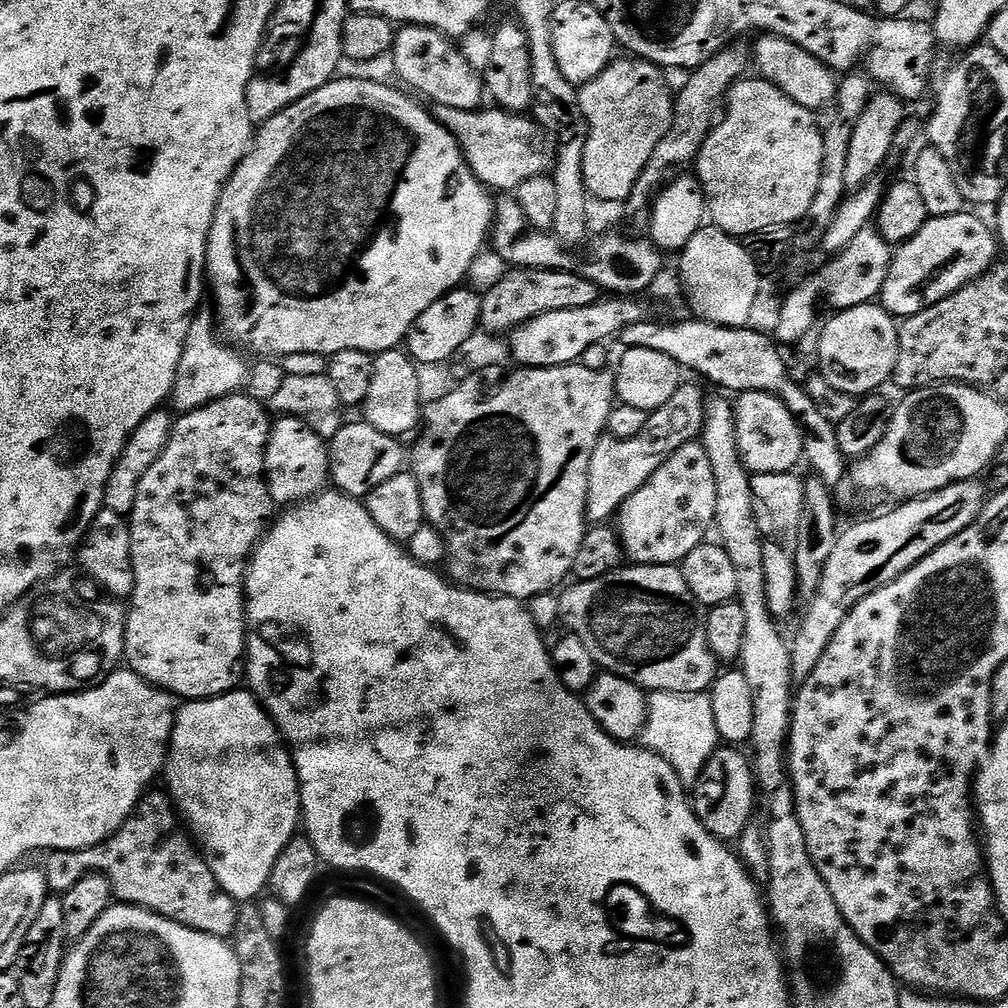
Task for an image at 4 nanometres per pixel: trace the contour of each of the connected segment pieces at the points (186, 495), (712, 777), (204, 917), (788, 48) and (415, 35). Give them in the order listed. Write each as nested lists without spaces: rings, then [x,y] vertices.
[[[237,394],[223,396],[220,400],[210,402],[193,412],[185,412],[175,417],[172,433],[166,442],[166,450],[142,474],[142,482],[138,482],[138,496],[134,498],[134,510],[127,517],[128,529],[132,535],[130,554],[134,570],[134,590],[130,597],[130,605],[126,612],[124,625],[124,660],[131,671],[137,672],[147,684],[161,688],[173,698],[181,701],[209,700],[211,696],[221,696],[227,692],[235,692],[241,687],[240,675],[246,672],[246,645],[248,629],[246,627],[246,568],[240,563],[253,555],[254,549],[264,539],[269,527],[268,515],[274,511],[272,499],[268,497],[268,486],[264,478],[264,455],[270,438],[273,421],[270,412],[262,403],[252,396]]]
[[[721,746],[706,762],[700,775],[700,781],[694,785],[691,793],[692,808],[696,816],[719,840],[725,842],[739,841],[742,830],[753,823],[752,811],[758,808],[758,789],[756,786],[756,773],[752,771],[752,762],[747,755],[744,756],[739,747]]]
[[[149,791],[141,798],[127,822],[110,839],[80,852],[51,853],[42,864],[49,893],[66,893],[89,872],[99,872],[112,883],[113,897],[121,904],[149,908],[202,934],[231,937],[235,930],[237,901],[232,900],[230,894],[218,886],[214,874],[210,874],[210,866],[182,827],[171,799],[163,791],[156,791]]]
[[[764,34],[754,48],[754,68],[758,71],[759,79],[769,80],[775,88],[782,90],[798,106],[807,108],[809,112],[819,113],[819,108],[831,109],[836,103],[836,90],[838,87],[837,73],[827,68],[814,54],[802,50],[794,42],[790,42],[781,36]]]
[[[404,26],[397,31],[392,50],[390,53],[390,61],[396,67],[396,72],[400,75],[399,83],[407,86],[413,93],[424,92],[423,99],[425,101],[432,100],[433,105],[441,104],[442,106],[454,106],[454,110],[470,110],[477,111],[481,107],[480,104],[486,100],[486,85],[481,69],[475,68],[468,61],[468,56],[459,48],[455,39],[449,38],[444,33],[434,30],[433,28],[417,28],[415,26]]]

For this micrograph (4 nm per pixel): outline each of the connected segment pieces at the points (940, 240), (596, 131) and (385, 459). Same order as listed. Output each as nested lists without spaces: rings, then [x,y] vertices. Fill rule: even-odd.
[[[965,210],[963,212],[959,212],[958,214],[954,214],[953,216],[934,216],[929,218],[926,223],[922,226],[922,230],[918,230],[918,234],[914,234],[914,238],[910,238],[906,243],[899,245],[895,249],[894,255],[892,257],[892,265],[890,266],[890,270],[886,274],[886,282],[882,286],[882,290],[880,291],[880,295],[878,297],[879,303],[887,310],[891,312],[893,317],[896,318],[907,318],[913,316],[914,314],[918,314],[922,310],[926,310],[930,306],[934,306],[938,302],[942,302],[949,296],[950,294],[954,294],[959,290],[962,286],[966,286],[970,282],[974,282],[978,277],[985,275],[993,267],[992,264],[996,260],[996,248],[998,249],[998,236],[995,231],[991,227],[988,228],[983,224],[982,221],[979,220],[976,216],[971,216],[971,211]]]
[[[639,58],[613,59],[598,78],[579,85],[579,101],[583,116],[583,127],[588,128],[588,137],[584,140],[584,149],[579,153],[582,158],[582,174],[584,189],[589,197],[605,199],[606,202],[624,204],[630,198],[646,162],[650,162],[650,154],[654,154],[654,146],[666,138],[666,130],[670,130],[673,89],[668,89],[668,80],[663,71],[651,64],[649,60]]]
[[[367,422],[345,423],[328,444],[328,475],[331,487],[349,498],[363,498],[382,482],[390,482],[405,467],[406,448],[395,436],[374,430]]]

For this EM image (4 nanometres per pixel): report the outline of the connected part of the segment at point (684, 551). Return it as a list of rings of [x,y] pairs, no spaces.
[[[698,442],[681,446],[654,470],[654,474],[650,474],[642,490],[634,490],[620,507],[618,531],[625,557],[632,564],[679,565],[695,547],[709,539],[708,531],[711,533],[716,523],[717,506],[718,490],[714,490],[714,473],[706,450]]]

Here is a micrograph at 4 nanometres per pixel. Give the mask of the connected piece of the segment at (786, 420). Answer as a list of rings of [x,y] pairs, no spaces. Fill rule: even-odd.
[[[741,392],[735,397],[734,407],[736,410],[736,438],[738,440],[738,450],[740,457],[744,460],[744,465],[748,468],[749,473],[752,474],[766,474],[767,476],[781,476],[784,472],[791,472],[797,466],[796,463],[801,463],[804,454],[804,437],[800,431],[800,425],[797,424],[796,419],[790,414],[790,410],[786,410],[786,406],[776,396],[770,395],[768,392]]]

